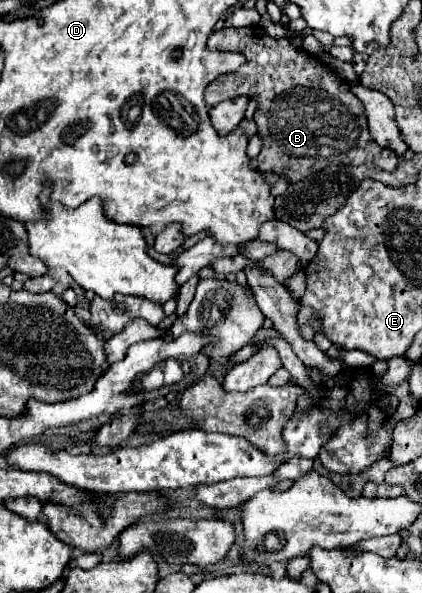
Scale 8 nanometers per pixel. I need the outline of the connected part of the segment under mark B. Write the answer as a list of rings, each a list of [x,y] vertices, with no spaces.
[[[220,28],[208,38],[208,50],[224,50],[244,54],[246,62],[230,74],[218,76],[206,88],[206,104],[216,106],[222,100],[236,96],[250,96],[258,102],[254,120],[264,148],[258,154],[260,172],[276,172],[298,182],[328,164],[338,160],[342,164],[376,164],[392,172],[398,156],[380,148],[368,134],[362,102],[350,92],[348,82],[334,74],[322,60],[292,46],[290,40],[274,40],[262,28]]]

